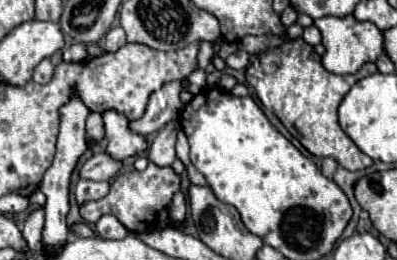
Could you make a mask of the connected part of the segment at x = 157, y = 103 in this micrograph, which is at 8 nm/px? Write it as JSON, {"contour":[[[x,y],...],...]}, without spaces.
{"contour":[[[169,82],[155,94],[151,94],[145,114],[137,120],[129,120],[131,132],[149,136],[149,134],[157,132],[159,128],[163,128],[167,122],[177,120],[183,110],[179,92],[181,92],[181,82]]]}

